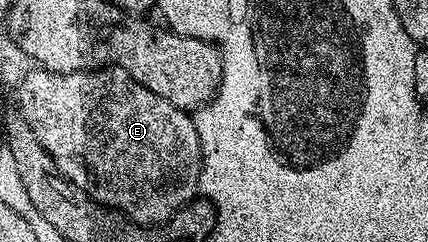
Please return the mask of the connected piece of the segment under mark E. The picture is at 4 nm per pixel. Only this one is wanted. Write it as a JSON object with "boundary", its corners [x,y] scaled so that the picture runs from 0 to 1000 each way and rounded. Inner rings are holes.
{"boundary":[[[255,269],[248,285],[206,285],[192,302],[114,302],[105,285],[82,277],[58,310],[58,326],[49,331],[40,388],[44,388],[44,438],[40,438],[44,479],[58,492],[58,508],[68,508],[77,558],[86,558],[96,607],[105,607],[105,624],[124,657],[140,715],[159,731],[180,777],[199,789],[227,839],[283,872],[301,905],[332,930],[379,930],[425,847],[439,847],[444,831],[458,826],[465,798],[465,711],[474,686],[474,645],[453,496],[430,455],[404,442],[404,426],[376,409],[376,393],[357,393],[348,360],[329,360],[329,343],[320,343],[320,326],[311,326],[311,310],[301,310],[287,285]]]}

